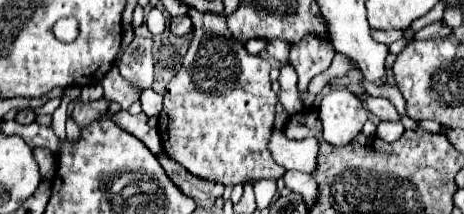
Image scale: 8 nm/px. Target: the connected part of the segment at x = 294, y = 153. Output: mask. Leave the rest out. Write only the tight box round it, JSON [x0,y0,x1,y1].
[268,131,320,173]

